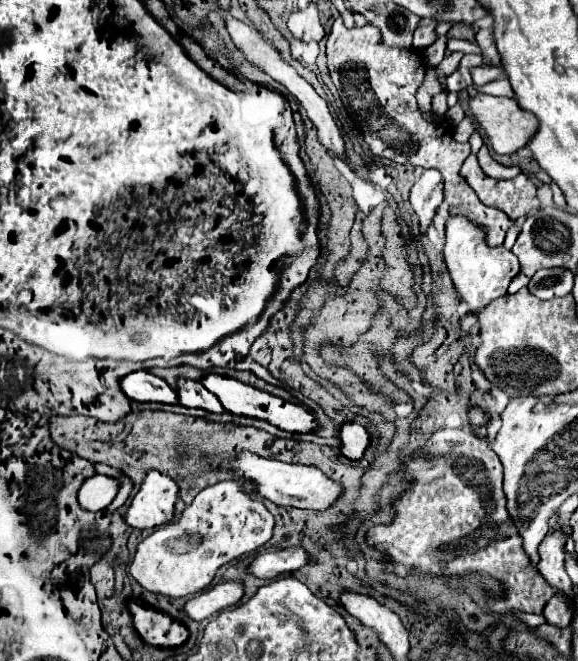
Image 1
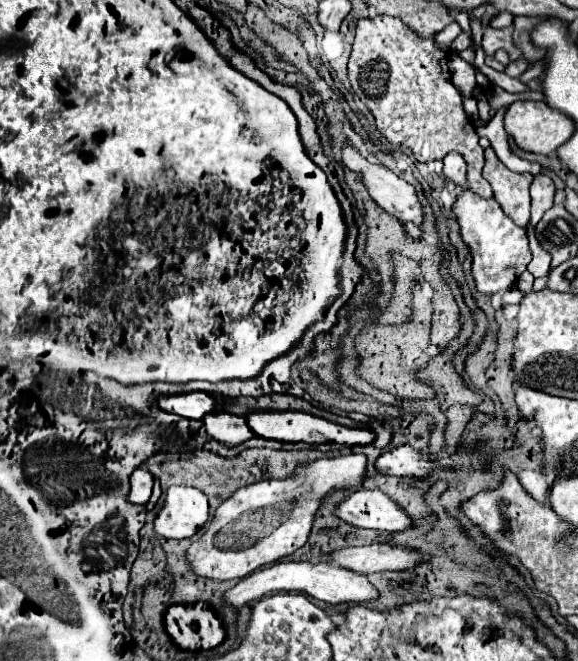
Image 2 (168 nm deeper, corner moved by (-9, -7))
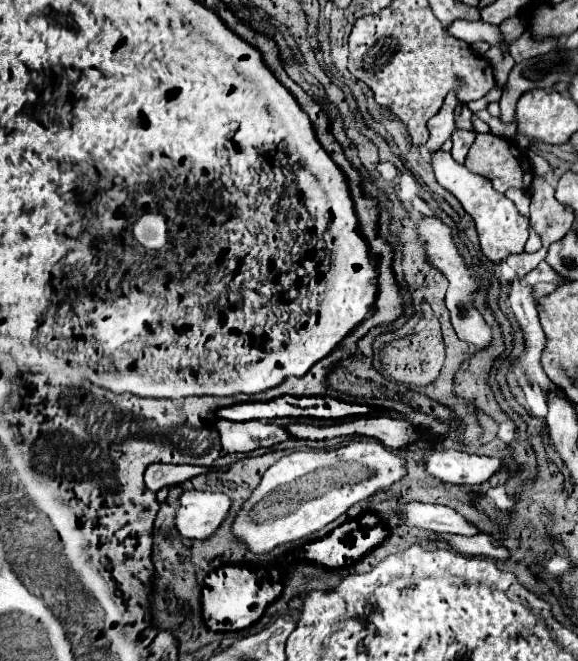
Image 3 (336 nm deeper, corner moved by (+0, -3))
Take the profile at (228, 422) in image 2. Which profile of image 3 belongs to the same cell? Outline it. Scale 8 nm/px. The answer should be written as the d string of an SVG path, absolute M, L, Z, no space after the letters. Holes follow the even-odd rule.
M219 419L217 429L221 433L221 445L227 453L251 453L261 447L273 447L287 439L293 439L285 427L263 421L227 421Z

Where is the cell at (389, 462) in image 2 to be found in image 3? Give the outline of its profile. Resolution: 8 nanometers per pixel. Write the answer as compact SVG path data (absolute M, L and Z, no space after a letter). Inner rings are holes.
M431 447L425 463L433 477L455 485L481 485L505 467L497 457L481 457L443 447Z

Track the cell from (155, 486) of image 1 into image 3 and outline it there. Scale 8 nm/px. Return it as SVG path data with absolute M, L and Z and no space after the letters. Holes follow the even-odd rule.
M183 493L177 501L177 531L187 539L209 539L229 517L231 503L223 493Z

